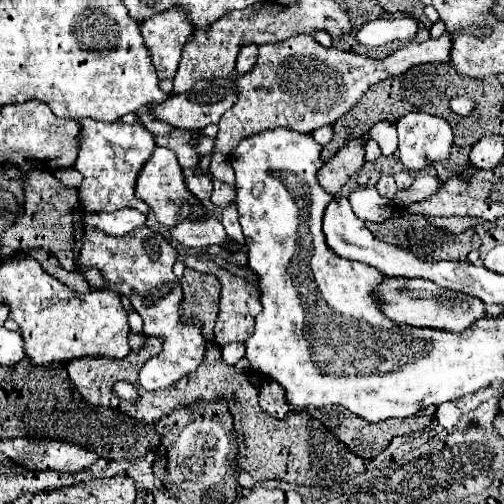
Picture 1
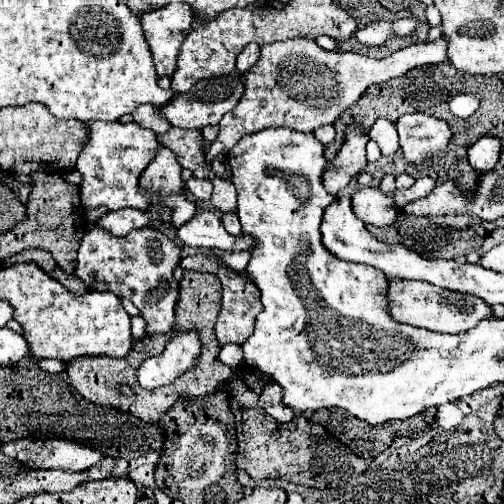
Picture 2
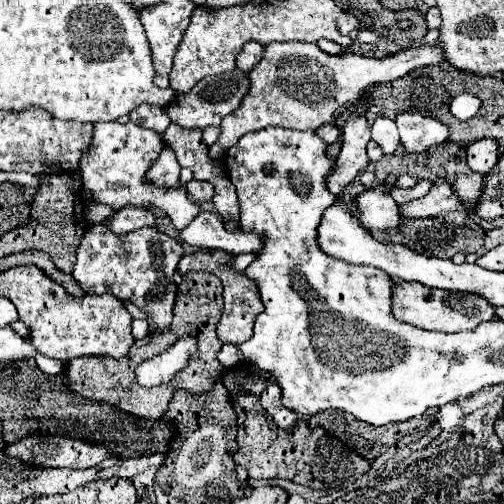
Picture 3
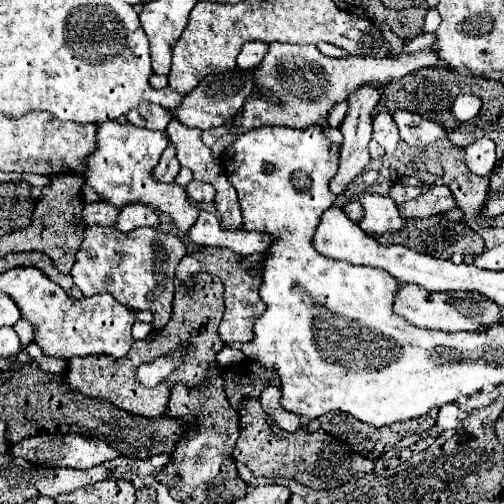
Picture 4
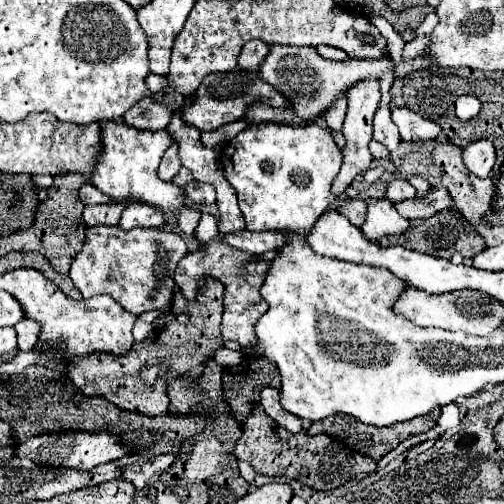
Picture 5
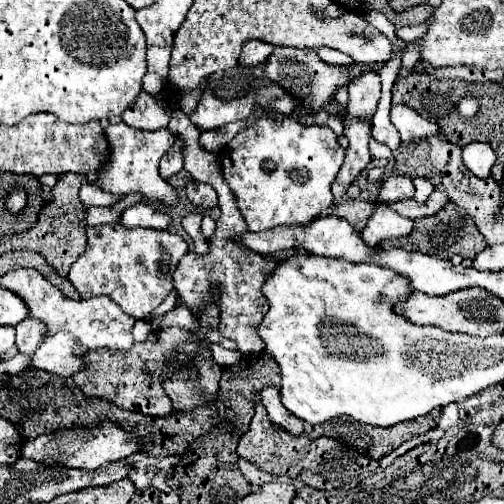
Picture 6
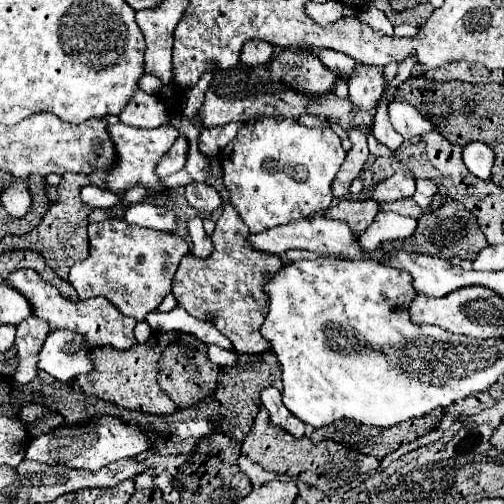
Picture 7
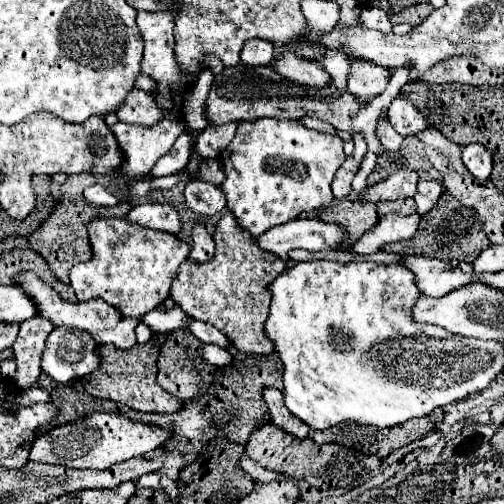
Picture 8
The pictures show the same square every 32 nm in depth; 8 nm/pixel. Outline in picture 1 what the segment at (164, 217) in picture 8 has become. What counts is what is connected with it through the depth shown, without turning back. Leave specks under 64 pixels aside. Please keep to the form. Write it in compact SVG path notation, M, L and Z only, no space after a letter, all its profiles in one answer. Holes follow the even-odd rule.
M124 208L120 212L98 212L98 214L84 214L82 226L84 228L100 228L108 236L124 236L130 230L144 226L146 218L134 208Z

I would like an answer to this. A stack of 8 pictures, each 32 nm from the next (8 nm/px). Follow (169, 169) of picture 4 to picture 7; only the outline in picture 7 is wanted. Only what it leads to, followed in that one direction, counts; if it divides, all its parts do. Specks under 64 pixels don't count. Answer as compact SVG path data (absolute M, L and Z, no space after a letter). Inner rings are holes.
M180 136L180 138L172 144L170 152L166 152L166 154L162 156L162 160L160 160L158 168L156 168L158 176L170 176L170 174L174 174L174 172L178 172L178 170L184 168L184 148L188 148L188 146L184 144L184 138Z

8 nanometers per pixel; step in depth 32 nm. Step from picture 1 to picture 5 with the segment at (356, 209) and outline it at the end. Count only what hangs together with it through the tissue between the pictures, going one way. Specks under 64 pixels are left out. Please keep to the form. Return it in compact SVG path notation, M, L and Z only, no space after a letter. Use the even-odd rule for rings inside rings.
M368 198L366 205L367 216L361 230L372 242L379 242L386 234L400 234L408 228L408 220L396 212L392 200Z

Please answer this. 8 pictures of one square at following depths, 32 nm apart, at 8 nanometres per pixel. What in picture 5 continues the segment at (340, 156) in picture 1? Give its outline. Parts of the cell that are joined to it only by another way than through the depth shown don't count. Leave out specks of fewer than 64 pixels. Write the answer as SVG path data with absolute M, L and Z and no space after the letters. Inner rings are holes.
M364 80L360 84L356 84L356 88L348 90L348 112L346 112L346 120L344 120L344 128L342 128L342 134L346 138L346 146L342 148L342 168L332 182L334 196L340 196L358 174L368 170L368 166L372 162L372 156L368 152L368 142L372 140L372 118L374 118L378 104L380 104L378 80Z

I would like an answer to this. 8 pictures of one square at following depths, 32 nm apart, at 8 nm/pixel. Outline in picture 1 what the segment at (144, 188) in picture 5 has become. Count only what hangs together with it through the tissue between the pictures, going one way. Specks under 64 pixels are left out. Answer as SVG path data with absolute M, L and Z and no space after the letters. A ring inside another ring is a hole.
M90 118L80 120L80 160L74 168L84 176L82 186L78 188L78 198L86 212L116 212L122 208L136 208L142 214L148 214L148 206L142 200L134 198L134 182L144 164L144 160L154 150L154 136L140 124L124 124L118 120L104 124Z

